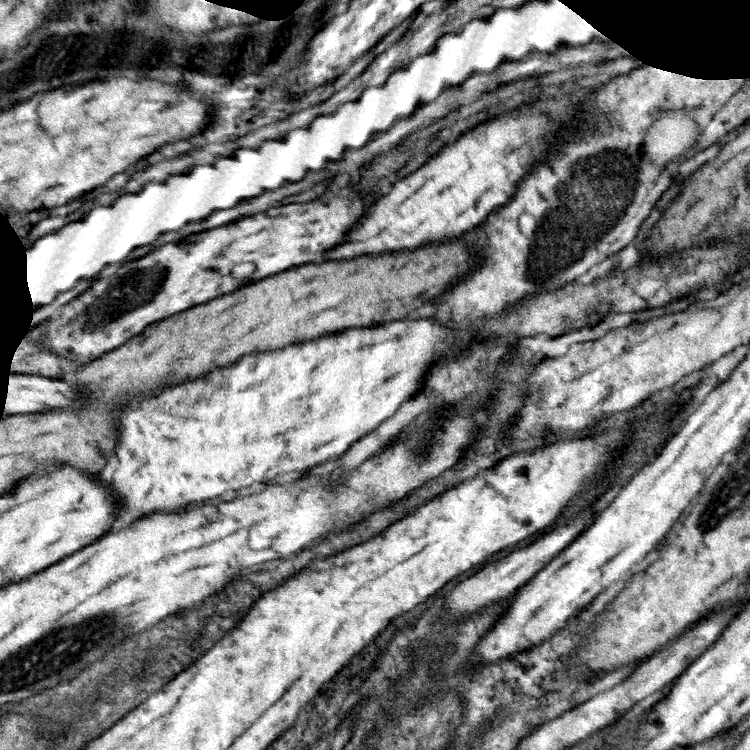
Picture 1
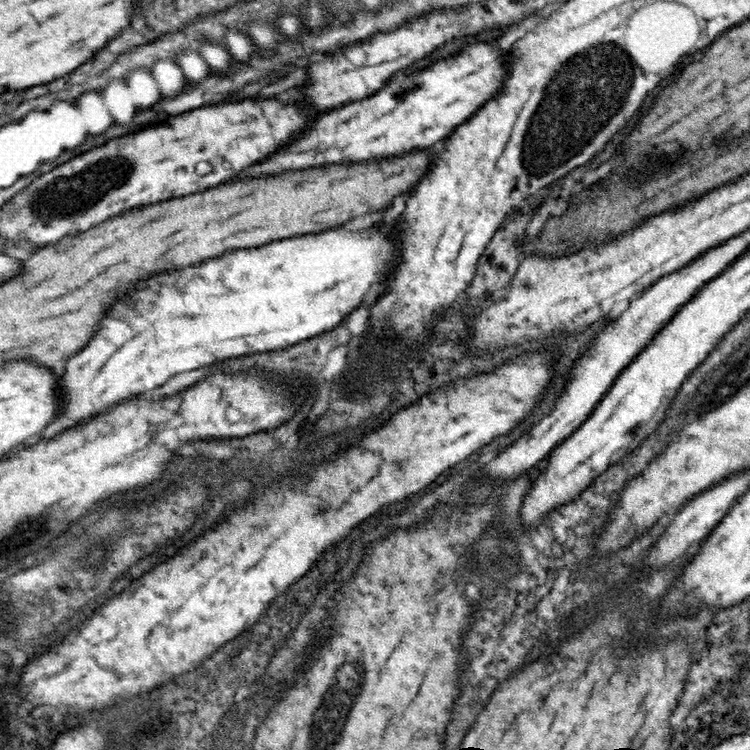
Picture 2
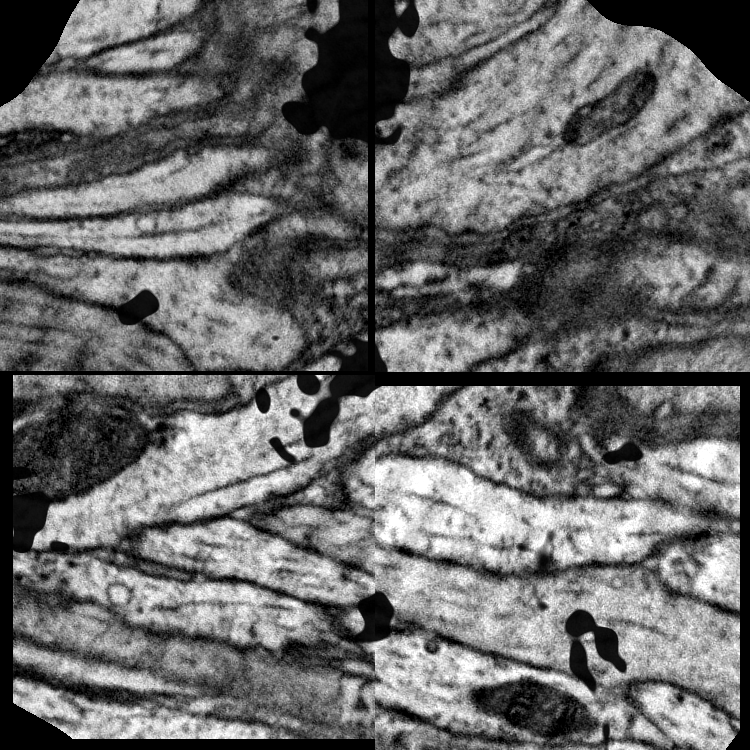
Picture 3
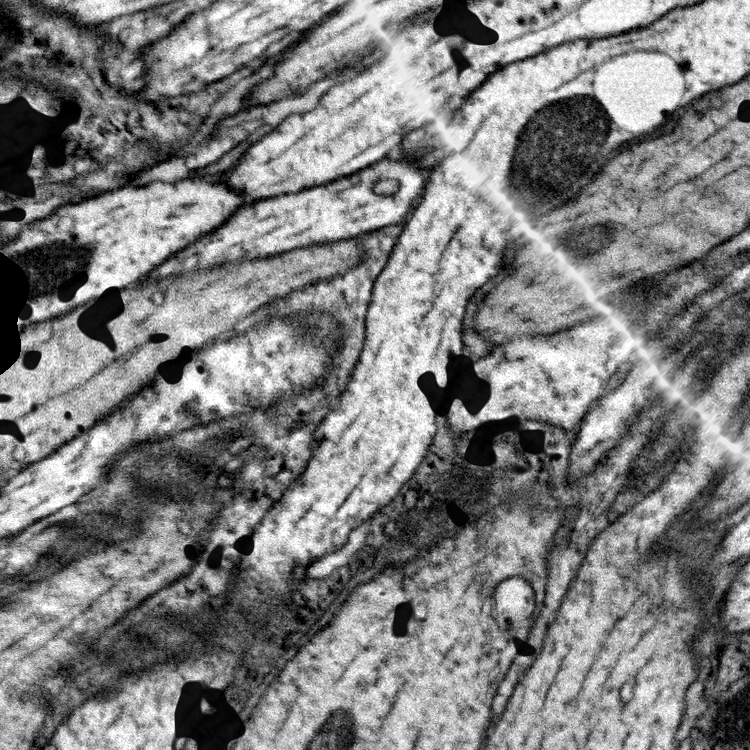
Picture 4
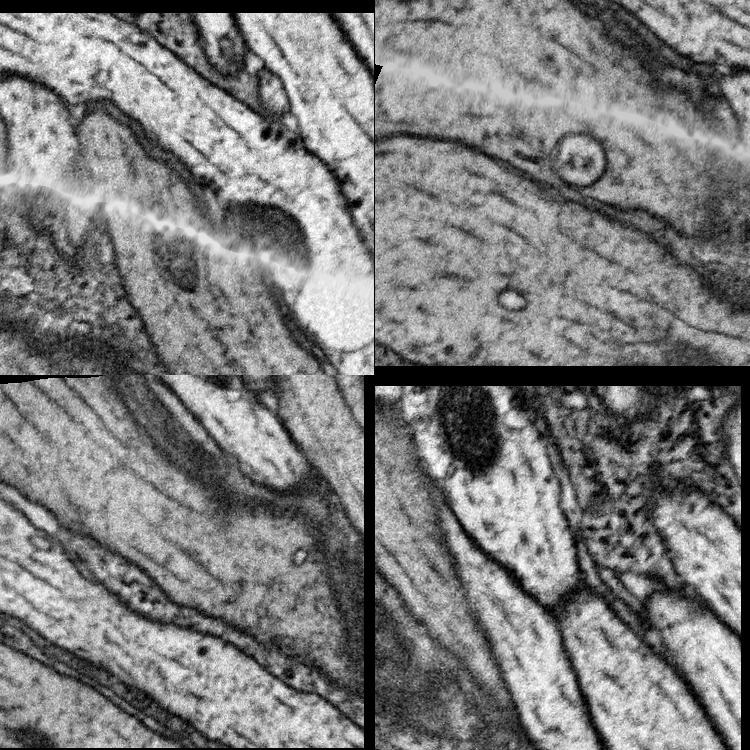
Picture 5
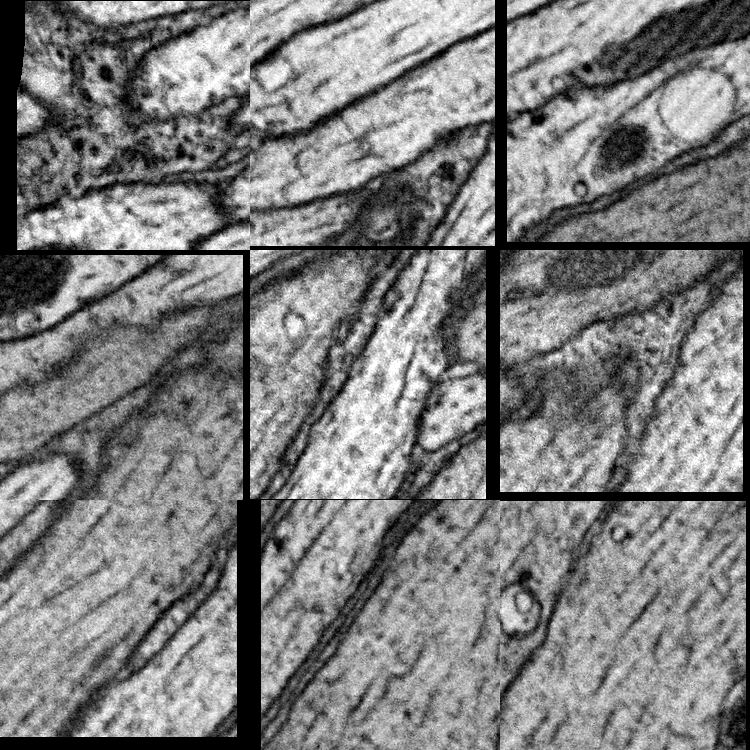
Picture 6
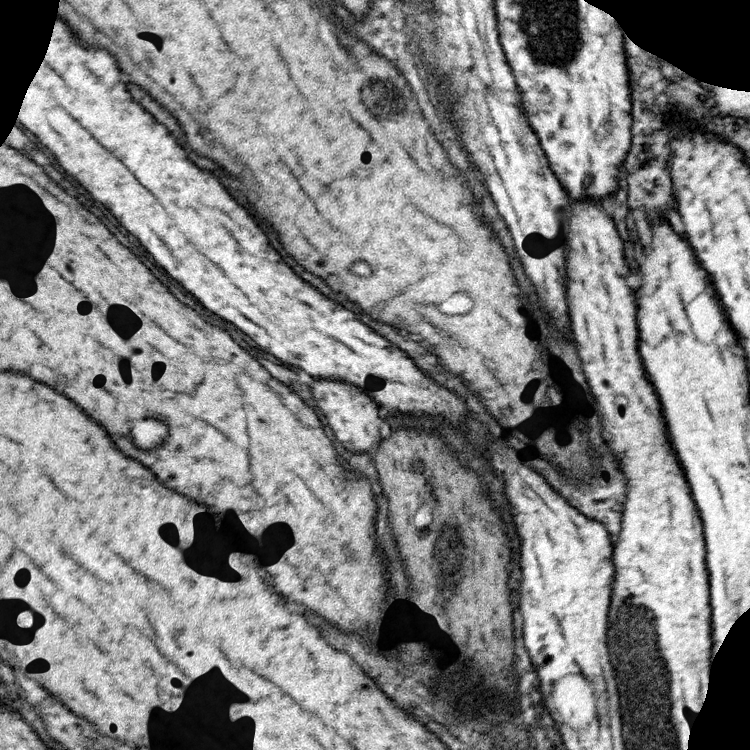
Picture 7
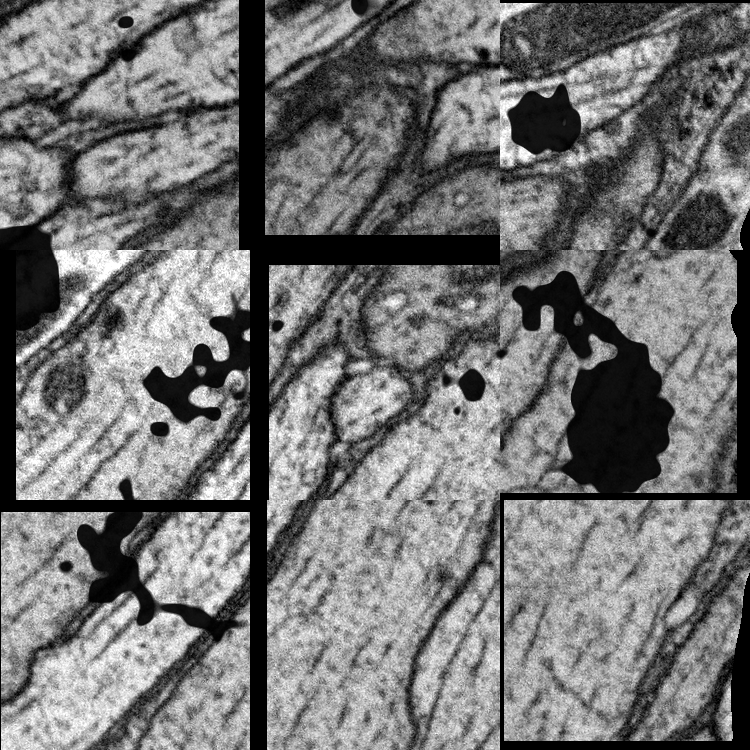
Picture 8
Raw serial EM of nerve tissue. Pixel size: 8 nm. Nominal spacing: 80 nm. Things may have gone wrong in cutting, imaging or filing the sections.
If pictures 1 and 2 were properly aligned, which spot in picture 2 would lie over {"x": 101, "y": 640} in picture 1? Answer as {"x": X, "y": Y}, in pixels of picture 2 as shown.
{"x": 80, "y": 518}

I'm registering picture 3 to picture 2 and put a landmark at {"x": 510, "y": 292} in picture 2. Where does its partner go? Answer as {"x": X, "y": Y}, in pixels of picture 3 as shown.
{"x": 222, "y": 358}

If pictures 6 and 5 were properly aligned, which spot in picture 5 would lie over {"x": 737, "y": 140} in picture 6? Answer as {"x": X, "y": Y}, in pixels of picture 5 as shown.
{"x": 305, "y": 353}

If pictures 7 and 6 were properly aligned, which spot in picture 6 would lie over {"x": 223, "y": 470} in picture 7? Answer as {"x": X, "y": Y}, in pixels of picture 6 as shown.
{"x": 545, "y": 535}

